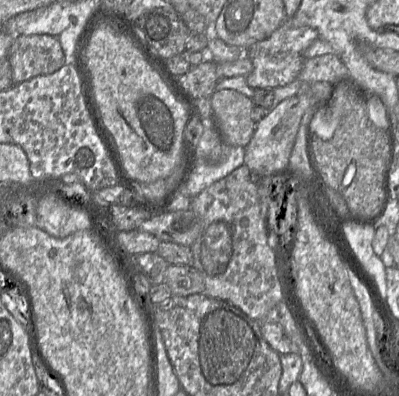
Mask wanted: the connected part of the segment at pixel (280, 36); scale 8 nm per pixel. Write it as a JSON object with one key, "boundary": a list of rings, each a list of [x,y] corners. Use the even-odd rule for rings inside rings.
{"boundary":[[[288,18],[268,38],[259,41],[249,47],[247,57],[253,65],[252,72],[246,76],[247,84],[253,89],[274,89],[288,85],[298,78],[305,60],[302,52],[319,38],[316,29],[311,27],[299,27]]]}

